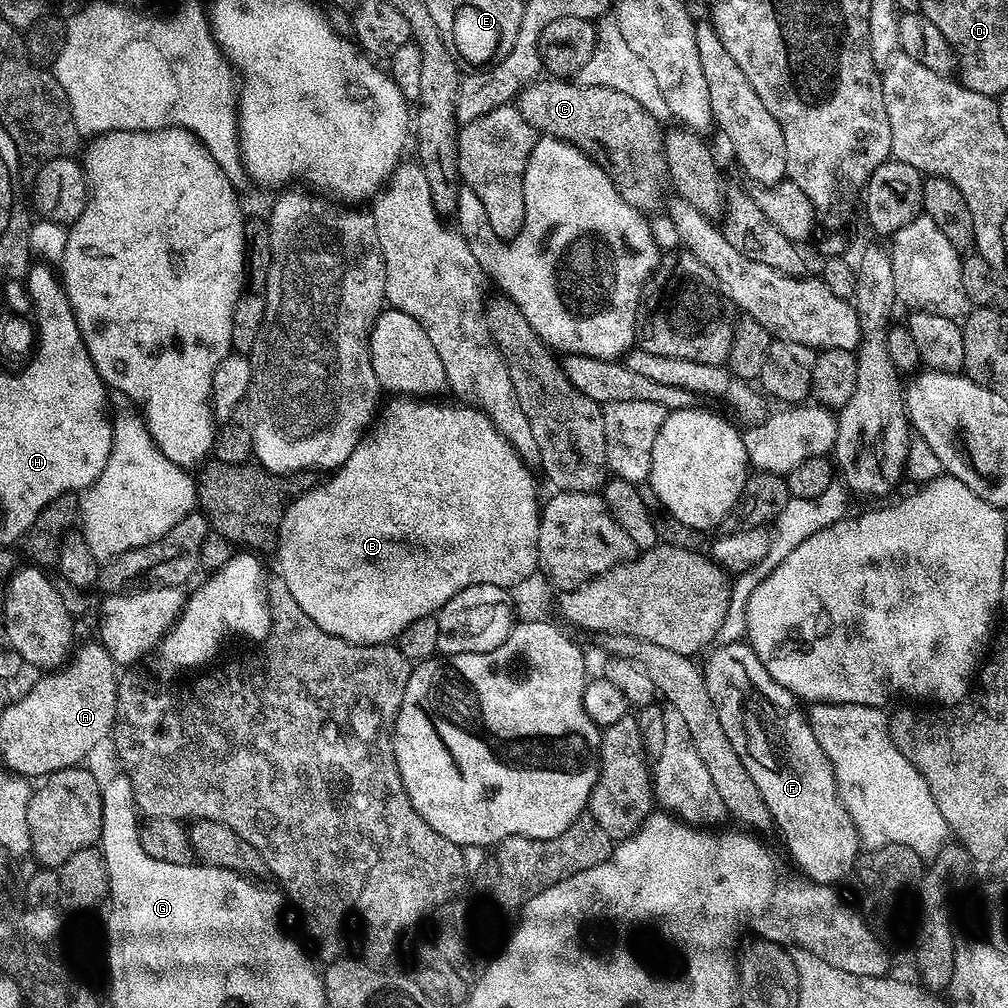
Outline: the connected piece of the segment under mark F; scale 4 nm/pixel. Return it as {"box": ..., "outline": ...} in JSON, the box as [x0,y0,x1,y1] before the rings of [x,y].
{"box":[702,643,862,884],"outline":[[[723,643],[718,646],[703,665],[702,671],[710,698],[717,707],[722,729],[726,730],[730,745],[734,746],[742,765],[761,791],[769,814],[772,815],[772,824],[780,827],[780,836],[793,862],[801,868],[797,869],[817,884],[838,884],[851,872],[852,867],[853,870],[857,867],[862,845],[854,822],[840,801],[832,763],[826,758],[822,746],[818,746],[818,738],[814,738],[814,730],[808,725],[805,709],[800,709],[797,697],[770,676],[766,666],[762,666],[747,643]]]}

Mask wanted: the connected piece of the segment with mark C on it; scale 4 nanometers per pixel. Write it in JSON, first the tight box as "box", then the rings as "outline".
{"box":[518,78,665,205],"outline":[[[537,78],[518,95],[520,113],[537,133],[566,140],[581,150],[608,156],[606,171],[622,198],[639,205],[640,192],[656,184],[656,176],[664,176],[665,127],[651,112],[619,90],[602,85],[581,84],[568,78]]]}

